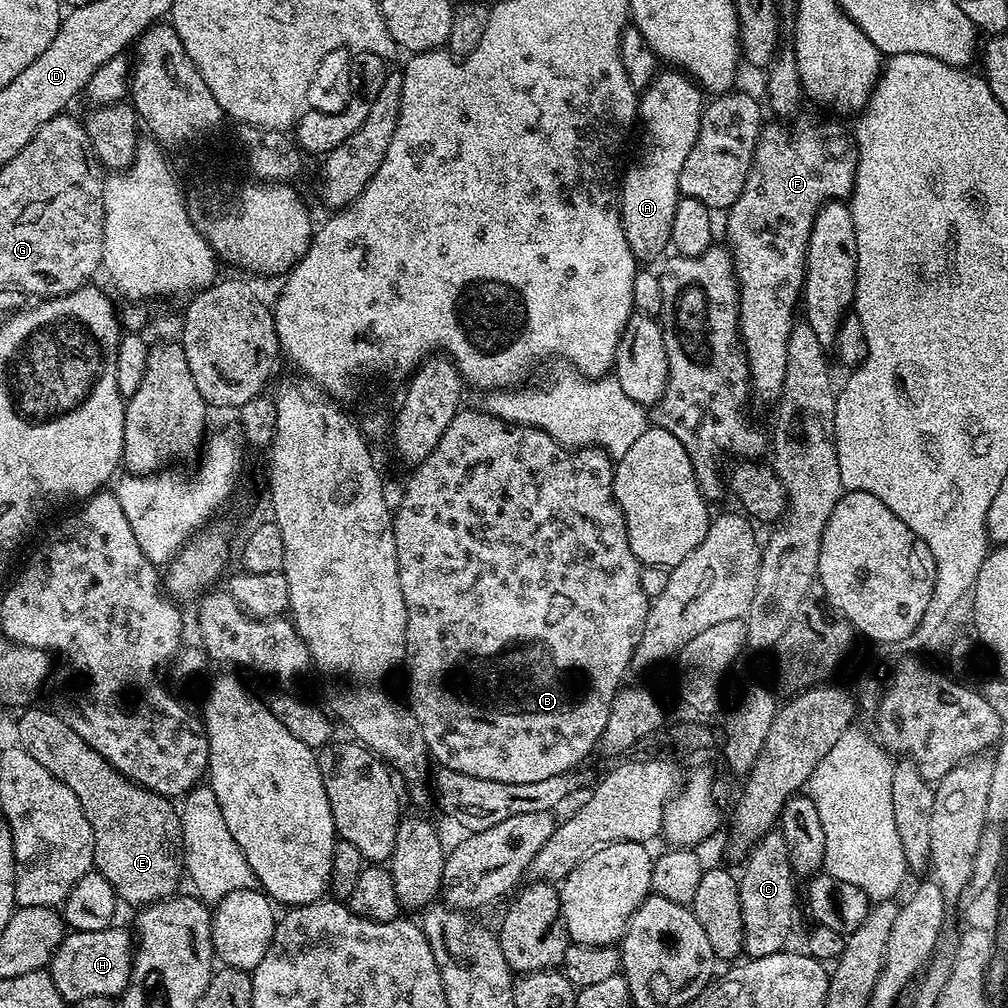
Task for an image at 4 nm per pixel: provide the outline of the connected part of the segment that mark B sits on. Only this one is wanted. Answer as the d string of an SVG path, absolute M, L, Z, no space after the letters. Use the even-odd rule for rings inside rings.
M461 410L461 411L459 411L459 412L457 412L457 413L456 413L456 417L455 417L455 418L454 418L454 419L453 419L453 420L452 420L452 421L451 421L451 422L450 422L450 426L446 426L446 430L445 430L445 431L444 431L444 433L443 433L443 434L442 434L442 438L441 438L441 439L440 439L440 441L439 441L439 442L438 442L438 443L437 443L437 444L436 444L436 445L435 445L435 446L434 446L434 450L433 450L433 451L432 451L432 452L431 452L431 454L429 454L429 456L427 456L427 458L425 458L425 460L422 460L422 461L420 461L420 463L419 463L419 464L417 464L417 465L415 465L415 467L413 467L413 468L412 468L412 469L411 469L411 472L412 472L412 477L410 477L410 478L409 478L409 480L408 480L408 485L406 485L406 486L405 486L405 488L404 488L404 493L402 493L402 494L401 494L401 496L400 496L400 505L398 505L398 506L397 506L397 505L395 505L395 508L394 508L394 515L393 515L393 517L392 517L392 534L393 534L393 536L394 536L394 546L395 546L395 547L396 547L396 562L397 562L397 564L398 564L398 574L399 574L399 575L400 575L400 585L401 585L401 586L402 586L402 598L403 598L403 599L404 599L404 601L405 601L405 602L406 602L406 634L405 634L405 635L404 635L404 660L405 660L405 661L406 661L406 665L407 665L407 664L408 664L408 700L407 700L407 699L406 699L406 707L407 707L407 709L408 709L408 711L409 711L409 712L411 712L411 713L412 713L412 716L413 716L413 718L414 718L414 719L416 719L416 721L417 721L417 722L418 722L418 726L419 726L419 727L420 727L420 729L421 729L421 730L422 730L422 738L423 738L423 739L424 739L424 744L425 744L425 745L426 745L426 747L427 747L427 748L428 748L428 751L429 751L429 753L430 753L430 756L431 756L431 759L432 759L432 760L433 760L433 761L435 761L435 763L436 763L436 764L437 764L437 765L440 765L440 766L443 766L443 767L446 767L446 768L454 768L454 769L459 769L459 770L460 770L460 772L461 772L461 773L462 773L462 774L468 774L468 775L474 775L474 776L475 776L475 778L484 778L484 779L493 779L493 780L495 780L495 782L510 782L510 783L528 783L528 782L539 782L539 781L541 781L541 780L543 780L543 779L544 779L544 778L549 778L549 777L553 777L553 776L554 776L554 774L562 774L562 772L563 772L563 771L570 771L570 770L572 770L572 769L579 769L579 768L580 768L580 767L581 767L581 765L583 765L583 764L584 764L584 763L582 763L582 762L583 762L583 760L584 760L584 759L586 759L586 758L587 758L587 756L588 756L588 755L590 755L590 754L591 754L591 752L592 752L592 751L594 751L594 750L595 750L595 751L597 751L597 748L598 748L598 745L599 745L599 743L600 743L600 740L601 740L601 738L603 738L603 737L604 737L604 731L605 731L605 730L606 730L606 722L607 722L607 721L608 721L608 705L609 705L609 704L608 704L608 703L606 703L606 698L594 698L594 700L590 700L590 702L584 702L584 706L582 706L582 700L580 700L580 698L570 698L570 692L568 692L568 690L570 690L570 688L568 688L568 680L572 680L572 678L570 678L570 670L572 670L572 666L578 666L578 668L582 668L582 666L588 666L588 664L592 664L592 662L594 662L594 660L602 660L602 664L608 664L608 672L610 672L610 680L613 680L613 681L614 681L614 682L615 682L615 683L617 683L617 684L618 684L618 683L619 683L619 682L620 682L620 681L621 681L621 678L622 678L622 677L623 677L623 676L624 676L624 675L625 675L625 673L627 673L627 672L628 672L628 671L629 671L629 668L630 668L630 665L629 665L629 664L622 664L622 644L620 644L620 628L618 628L618 626L620 626L620 624L622 624L622 572L634 572L634 566L642 566L642 565L641 565L641 563L640 563L640 559L639 559L639 558L637 558L637 557L636 557L636 555L635 555L635 554L634 554L634 550L630 550L630 538L629 538L629 537L628 537L628 535L627 535L627 534L626 534L626 522L625 522L625 521L624 521L624 515L623 515L623 514L622 514L622 510L621 510L621 509L620 509L620 507L619 507L619 506L618 506L618 502L617 502L617 501L616 501L616 499L615 499L615 498L614 498L614 490L613 490L613 489L612 489L612 473L613 473L613 471L614 471L614 460L613 460L613 457L611 457L611 456L609 456L609 455L608 455L608 453L607 453L607 452L605 452L605 451L604 451L604 449L603 449L603 448L598 448L598 447L595 447L595 446L576 446L576 447L573 447L573 448L571 448L571 447L568 447L568 446L565 446L565 445L563 445L563 444L561 444L561 443L560 443L560 441L558 441L558 440L555 440L555 439L554 439L554 438L553 438L553 436L552 436L552 435L551 435L551 434L549 434L549 433L548 433L548 432L544 432L544 431L543 431L543 430L541 430L541 428L534 428L534 427L531 427L531 426L529 426L529 425L526 425L526 424L513 424L513 423L511 423L511 422L509 422L509 421L507 421L507 420L501 420L501 419L500 419L500 417L499 417L499 416L494 416L494 415L492 415L492 413L491 413L491 412L489 412L489 411L487 411L487 410L481 410L481 412L467 412L467 410Z

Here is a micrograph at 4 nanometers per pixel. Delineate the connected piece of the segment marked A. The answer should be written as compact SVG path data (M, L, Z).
M679 70L664 71L657 75L649 88L643 89L639 97L638 120L642 128L644 124L645 130L648 131L649 144L645 146L644 153L637 158L636 165L628 173L627 171L623 173L622 183L618 188L620 217L626 230L626 242L630 242L630 250L640 262L652 260L655 256L663 257L664 247L667 249L671 245L674 210L682 198L678 174L682 174L682 162L686 160L686 154L690 152L696 141L700 129L700 114L704 111L706 103L705 93L691 76Z

